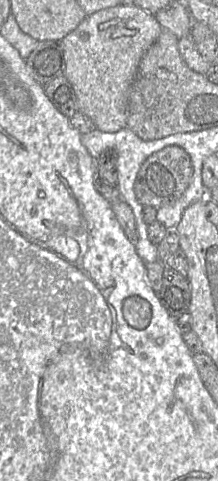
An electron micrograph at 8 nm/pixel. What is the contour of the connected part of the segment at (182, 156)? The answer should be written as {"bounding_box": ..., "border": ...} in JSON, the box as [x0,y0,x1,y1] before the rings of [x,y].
{"bounding_box":[134,145,194,209],"border":[[[169,145],[153,153],[141,164],[134,183],[134,193],[142,206],[159,209],[178,200],[189,186],[194,165],[189,153],[181,146]]]}

